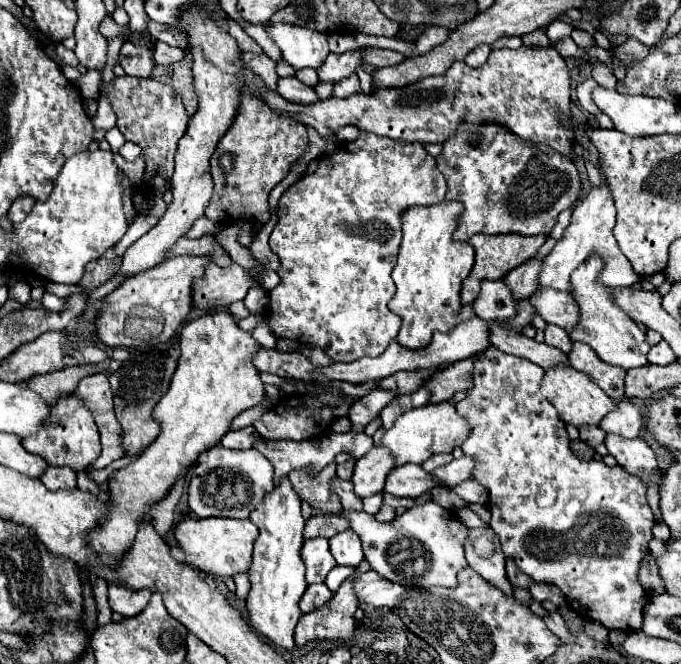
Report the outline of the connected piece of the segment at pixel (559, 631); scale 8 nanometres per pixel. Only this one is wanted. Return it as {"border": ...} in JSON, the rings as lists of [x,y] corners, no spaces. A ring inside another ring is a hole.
{"border":[[[548,613],[544,615],[544,621],[548,623],[548,627],[560,637],[560,639],[566,639],[568,641],[568,629],[566,629],[566,623],[562,621],[562,617],[558,613]]]}

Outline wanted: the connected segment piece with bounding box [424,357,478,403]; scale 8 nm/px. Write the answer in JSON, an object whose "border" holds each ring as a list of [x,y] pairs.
{"border":[[[478,357],[462,359],[452,365],[446,365],[446,369],[440,369],[430,381],[424,383],[424,387],[430,389],[432,397],[430,403],[442,403],[448,401],[456,391],[468,391],[474,387],[474,361]]]}

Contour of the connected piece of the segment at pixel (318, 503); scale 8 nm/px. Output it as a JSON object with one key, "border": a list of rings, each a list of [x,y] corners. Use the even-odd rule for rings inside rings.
{"border":[[[330,463],[316,475],[312,475],[310,471],[300,471],[298,475],[292,475],[290,481],[292,481],[296,493],[304,501],[308,501],[312,507],[322,509],[324,513],[334,513],[334,511],[342,509],[338,495],[328,485],[328,481],[334,475],[336,475],[336,463]]]}

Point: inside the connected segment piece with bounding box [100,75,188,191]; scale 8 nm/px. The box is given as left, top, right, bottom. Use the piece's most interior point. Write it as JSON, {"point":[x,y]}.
{"point":[149,113]}

